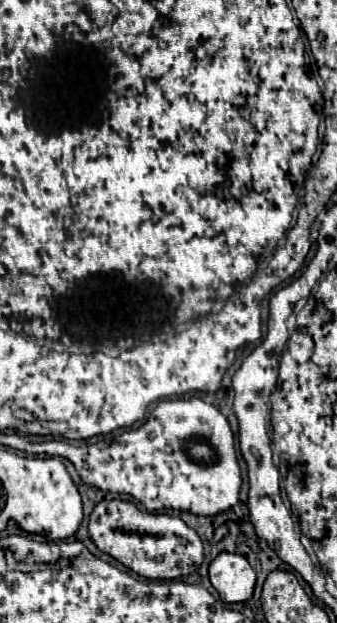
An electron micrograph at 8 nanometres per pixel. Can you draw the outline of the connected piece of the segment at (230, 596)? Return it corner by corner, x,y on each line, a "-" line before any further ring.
223,551
209,565
209,581
217,589
221,601
239,603
251,599
255,571
243,555

